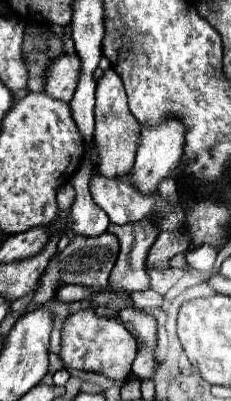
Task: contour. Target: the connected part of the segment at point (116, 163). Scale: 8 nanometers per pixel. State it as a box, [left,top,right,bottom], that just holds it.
[94,68,138,178]

